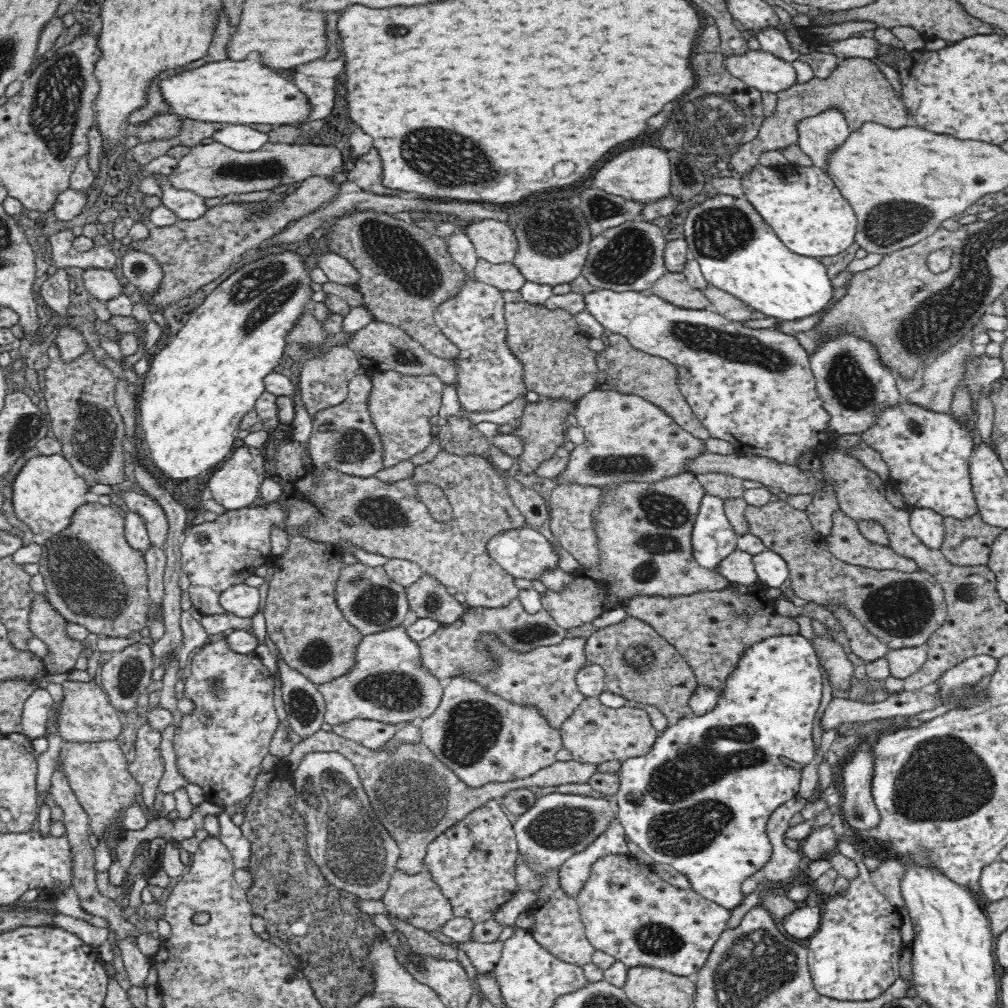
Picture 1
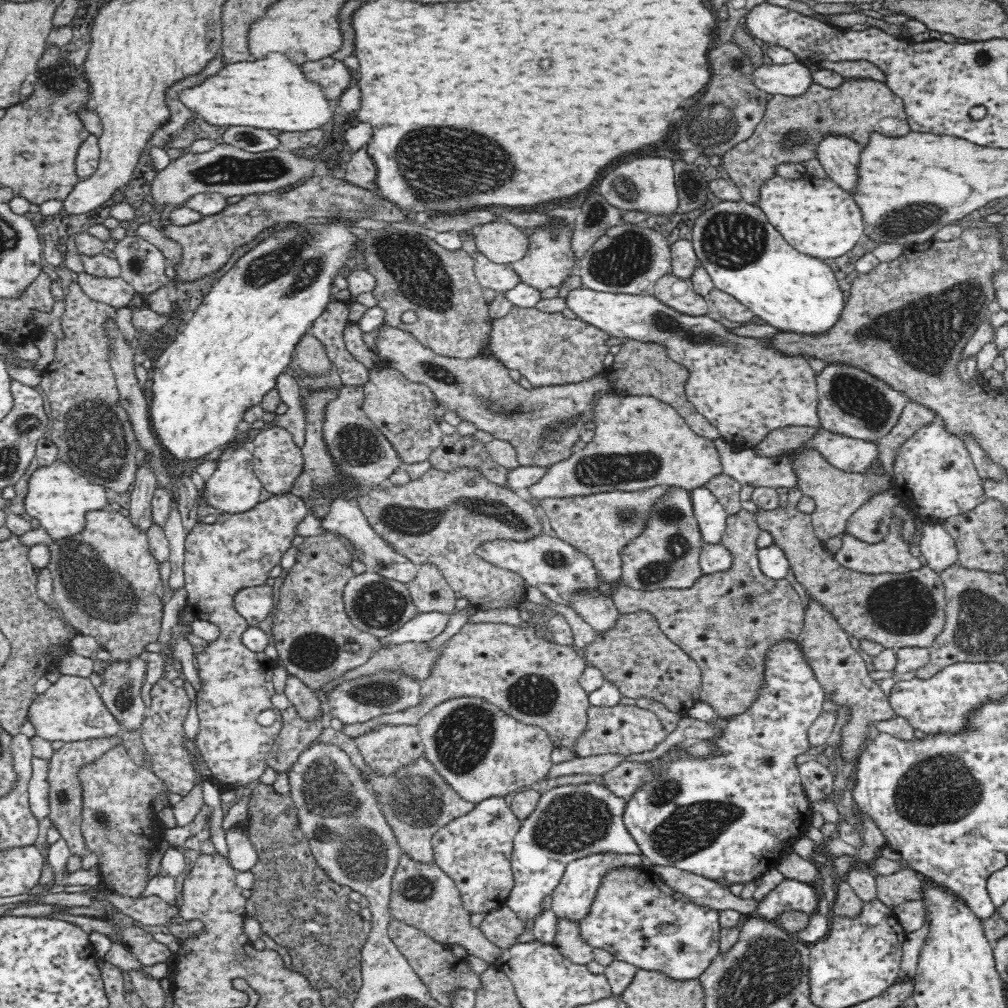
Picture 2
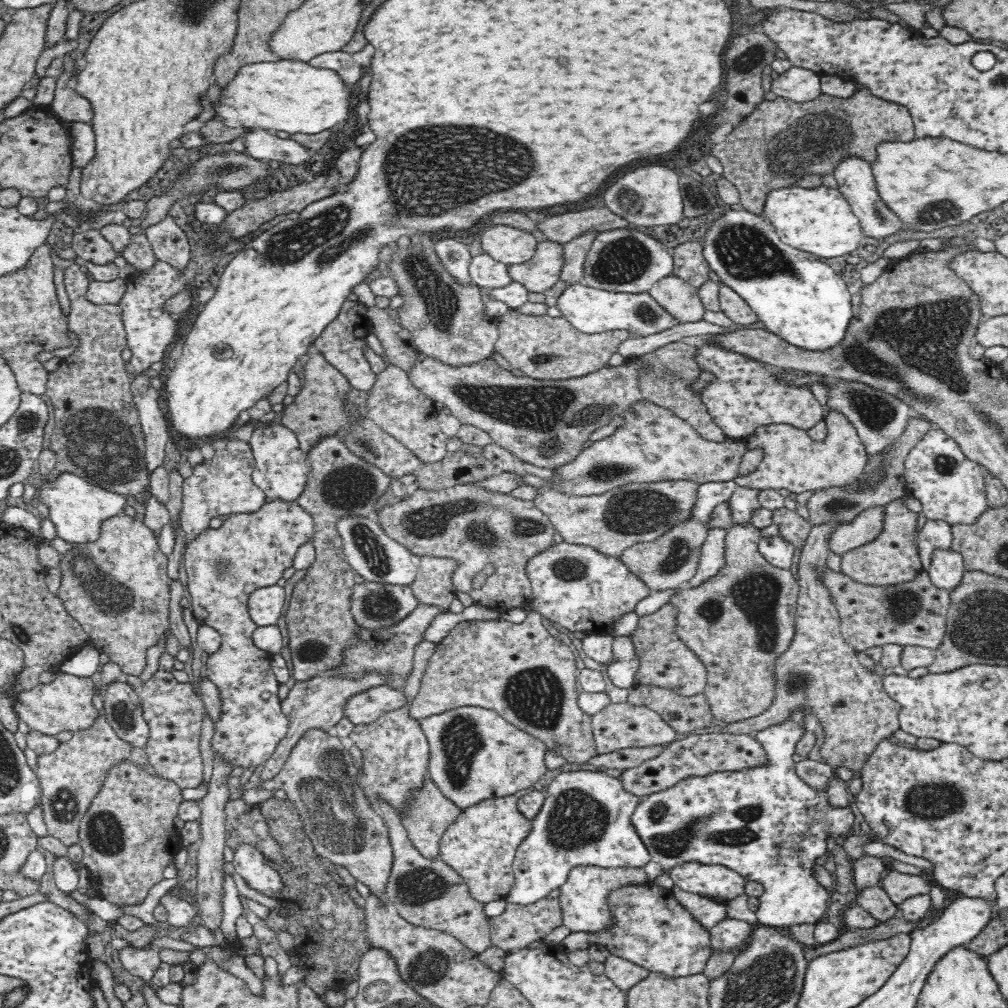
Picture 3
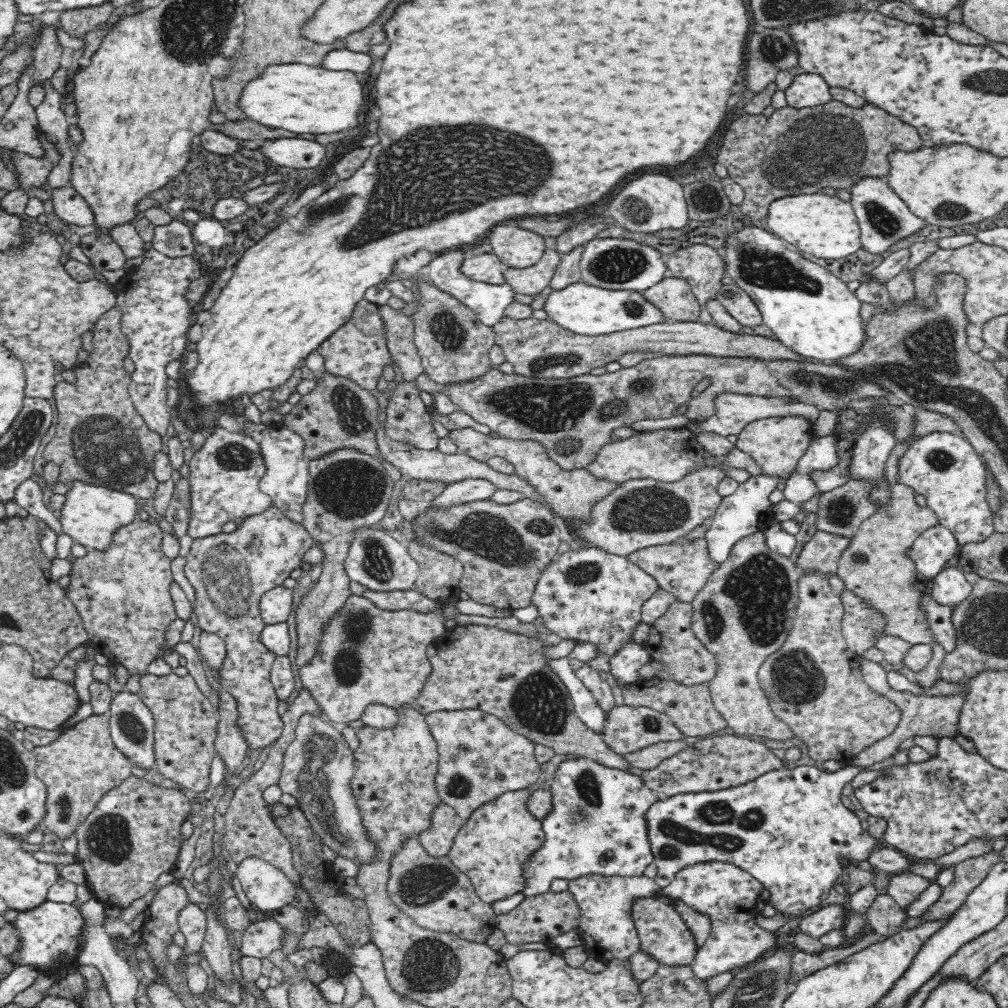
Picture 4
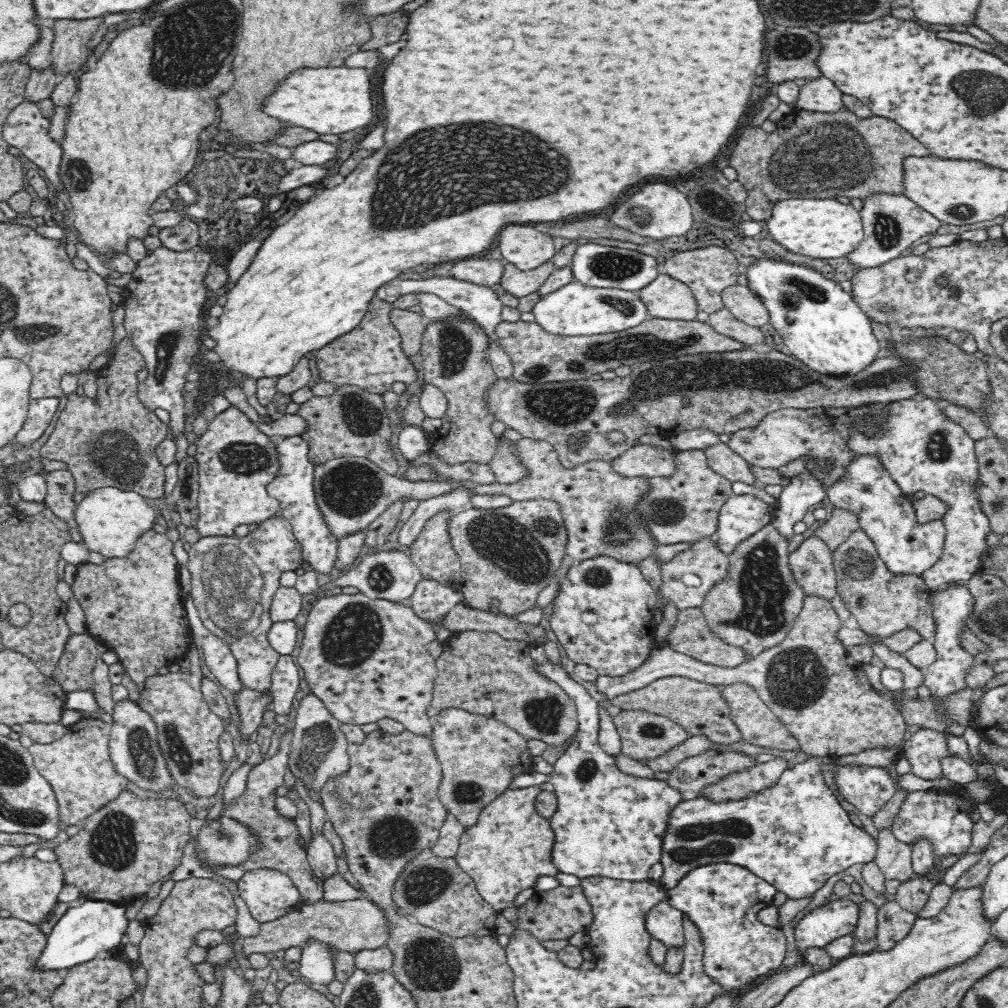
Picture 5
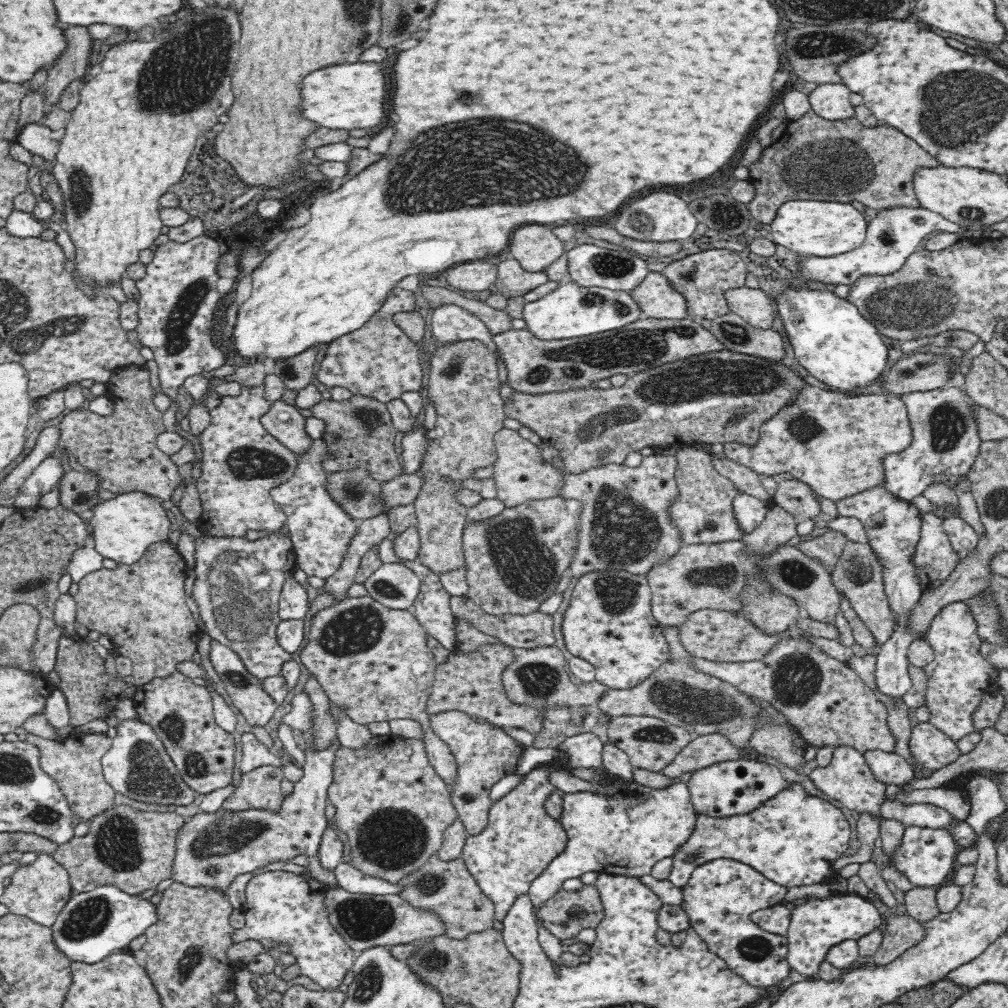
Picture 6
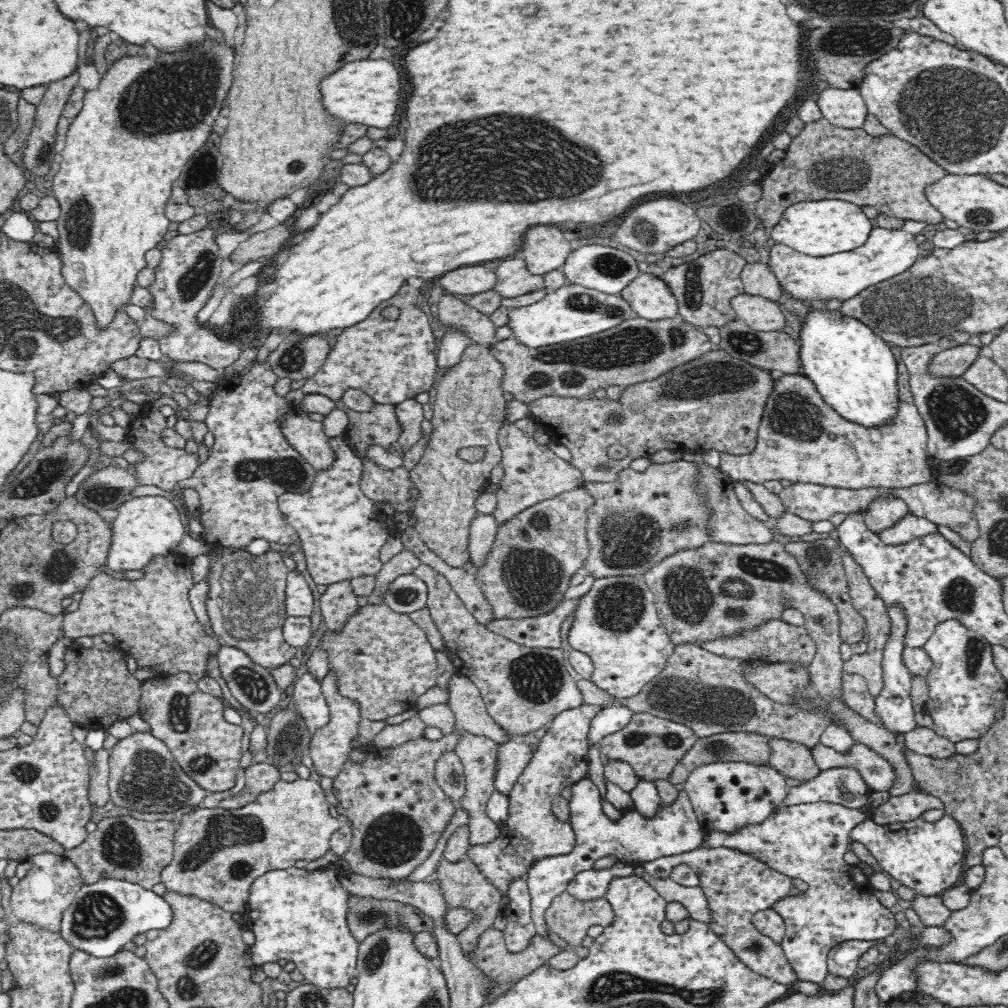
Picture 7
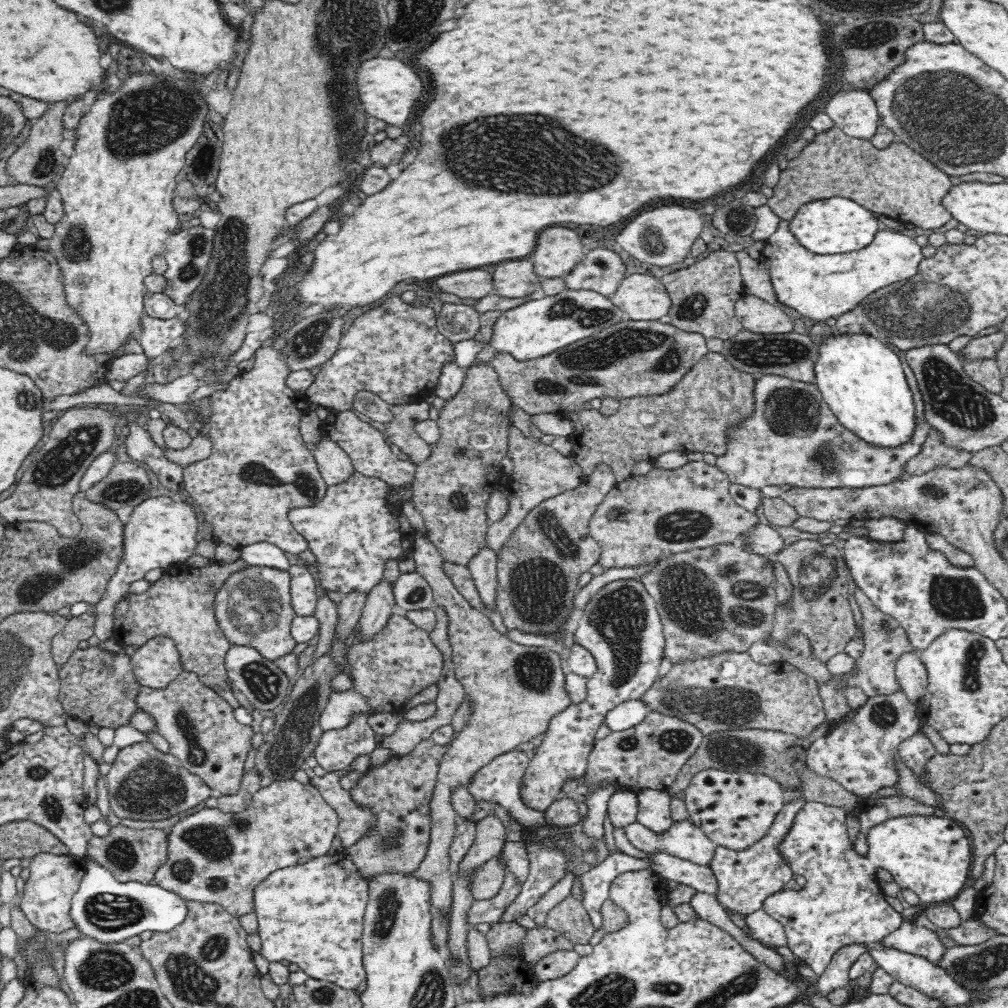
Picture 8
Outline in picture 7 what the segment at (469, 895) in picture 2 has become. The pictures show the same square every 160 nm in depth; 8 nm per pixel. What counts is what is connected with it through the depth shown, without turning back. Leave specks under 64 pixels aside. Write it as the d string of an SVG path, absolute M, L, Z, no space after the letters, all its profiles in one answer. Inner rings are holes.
M581 704L563 710L551 720L546 734L510 792L508 822L500 826L500 836L486 846L469 846L467 858L472 859L493 881L502 896L508 894L508 884L512 879L527 873L535 860L564 856L575 847L572 825L554 815L552 802L564 788L574 787L589 776L588 728L600 710L604 710L604 705Z

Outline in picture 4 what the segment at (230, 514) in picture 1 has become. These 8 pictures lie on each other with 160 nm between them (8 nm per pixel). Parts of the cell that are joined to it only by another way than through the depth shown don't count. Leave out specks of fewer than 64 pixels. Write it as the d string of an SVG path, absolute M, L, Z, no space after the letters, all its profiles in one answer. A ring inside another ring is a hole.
M272 506L262 514L240 521L240 526L235 532L194 539L186 557L184 572L195 590L194 611L198 618L198 626L203 631L217 634L226 645L226 658L222 662L223 670L218 679L222 690L232 693L238 700L240 723L249 752L272 744L283 729L281 716L276 711L279 700L270 680L271 668L277 654L260 640L267 625L260 614L261 596L264 596L264 592L280 586L284 580L290 580L290 572L301 568L304 552L312 543L313 537L303 526L292 523L278 507Z

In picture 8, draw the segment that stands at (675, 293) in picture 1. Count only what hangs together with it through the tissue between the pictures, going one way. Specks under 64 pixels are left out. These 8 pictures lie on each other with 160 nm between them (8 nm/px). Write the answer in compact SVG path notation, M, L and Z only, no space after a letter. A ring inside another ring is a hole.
M649 271L624 275L611 301L628 320L665 320L671 300L660 278Z

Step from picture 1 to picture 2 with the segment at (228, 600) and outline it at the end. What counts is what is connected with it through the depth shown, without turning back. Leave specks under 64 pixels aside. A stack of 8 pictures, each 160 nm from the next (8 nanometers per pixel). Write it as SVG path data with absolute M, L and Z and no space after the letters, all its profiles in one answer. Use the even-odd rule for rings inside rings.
M270 585L243 588L235 594L234 605L250 626L262 622L272 612L272 587Z

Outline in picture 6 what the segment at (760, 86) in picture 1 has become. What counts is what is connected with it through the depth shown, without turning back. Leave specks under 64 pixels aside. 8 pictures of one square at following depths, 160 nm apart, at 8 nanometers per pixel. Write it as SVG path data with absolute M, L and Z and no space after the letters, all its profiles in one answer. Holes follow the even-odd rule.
M844 83L818 85L808 94L812 110L830 121L855 118L856 109L850 96L852 91Z

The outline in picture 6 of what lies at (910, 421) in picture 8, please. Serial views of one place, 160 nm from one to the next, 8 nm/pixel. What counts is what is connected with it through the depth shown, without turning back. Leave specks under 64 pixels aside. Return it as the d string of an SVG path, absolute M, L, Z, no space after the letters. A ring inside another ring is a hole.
M790 286L775 299L776 310L784 324L787 337L798 362L828 388L836 392L849 392L856 388L856 394L872 388L880 382L888 364L888 348L878 329L866 320L858 308L847 299L840 298L830 290L810 290L802 286Z

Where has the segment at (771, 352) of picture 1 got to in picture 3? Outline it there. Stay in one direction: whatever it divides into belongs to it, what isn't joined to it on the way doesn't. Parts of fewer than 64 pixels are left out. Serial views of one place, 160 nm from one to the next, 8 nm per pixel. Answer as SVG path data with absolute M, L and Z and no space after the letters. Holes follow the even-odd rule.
M582 282L568 285L559 296L557 307L561 316L572 323L574 328L586 334L603 333L606 331L628 331L631 336L645 337L668 330L679 322L667 310L664 310L650 293L608 292L586 286ZM716 342L696 346L695 359L696 366L707 370L714 377L699 398L727 439L743 440L752 437L758 428L770 424L790 424L807 432L824 420L823 408L811 388L794 387L789 386L788 382L781 382L777 378L780 369L770 364L725 350L717 346Z

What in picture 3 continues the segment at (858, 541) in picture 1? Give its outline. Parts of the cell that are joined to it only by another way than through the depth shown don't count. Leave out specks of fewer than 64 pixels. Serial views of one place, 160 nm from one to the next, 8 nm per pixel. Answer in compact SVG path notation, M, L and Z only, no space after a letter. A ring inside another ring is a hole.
M904 499L893 500L885 505L885 521L881 533L873 541L841 555L840 570L850 579L862 584L886 587L913 579L922 569L921 558L913 545L913 533L918 513L904 505Z

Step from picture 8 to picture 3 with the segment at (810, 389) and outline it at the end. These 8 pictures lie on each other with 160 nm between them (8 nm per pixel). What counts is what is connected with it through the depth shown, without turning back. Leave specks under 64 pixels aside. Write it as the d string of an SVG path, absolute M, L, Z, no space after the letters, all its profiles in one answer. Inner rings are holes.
M831 410L824 418L827 435L824 440L812 440L808 432L790 424L770 424L758 428L746 442L747 450L764 448L764 460L753 472L734 478L736 486L758 490L790 490L790 492L818 491L822 488L842 487L864 473L870 459L866 447L854 425L842 413ZM754 438L754 440L752 440Z

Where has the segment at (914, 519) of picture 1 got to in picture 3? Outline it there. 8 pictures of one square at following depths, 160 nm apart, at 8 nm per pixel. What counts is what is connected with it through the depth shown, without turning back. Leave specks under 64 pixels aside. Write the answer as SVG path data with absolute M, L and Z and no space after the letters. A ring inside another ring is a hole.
M948 548L934 552L931 558L931 566L927 571L934 586L941 588L941 590L952 591L959 586L966 570L963 556Z

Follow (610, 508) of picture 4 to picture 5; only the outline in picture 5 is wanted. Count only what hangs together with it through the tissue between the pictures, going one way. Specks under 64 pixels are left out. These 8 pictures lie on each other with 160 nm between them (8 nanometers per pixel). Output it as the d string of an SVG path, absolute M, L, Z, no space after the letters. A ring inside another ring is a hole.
M675 451L673 474L652 479L653 491L639 505L638 511L658 544L691 544L716 536L720 510L734 492L727 478L710 469L704 451Z

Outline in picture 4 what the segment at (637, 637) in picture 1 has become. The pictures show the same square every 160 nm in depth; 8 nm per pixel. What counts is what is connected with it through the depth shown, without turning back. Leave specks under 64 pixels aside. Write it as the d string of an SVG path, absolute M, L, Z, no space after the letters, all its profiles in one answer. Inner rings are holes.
M677 600L651 625L651 635L644 643L650 650L651 658L658 658L662 664L667 664L667 668L659 673L658 677L674 679L687 685L707 684L720 671L719 656L708 650L692 629L693 614L694 609L691 604Z

